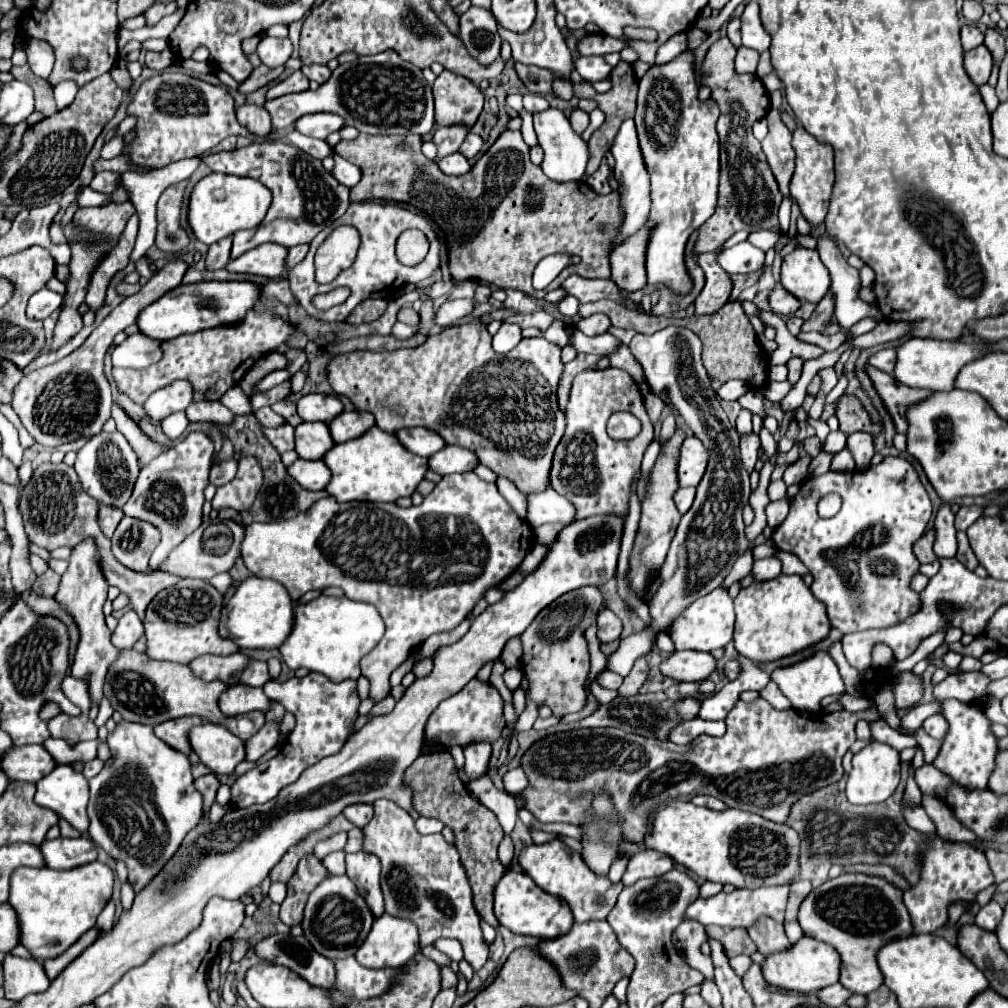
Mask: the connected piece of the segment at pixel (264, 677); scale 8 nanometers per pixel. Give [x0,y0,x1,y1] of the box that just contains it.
[241,660,272,686]

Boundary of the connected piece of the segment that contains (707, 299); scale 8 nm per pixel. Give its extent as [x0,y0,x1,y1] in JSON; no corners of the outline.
[694,250,732,316]

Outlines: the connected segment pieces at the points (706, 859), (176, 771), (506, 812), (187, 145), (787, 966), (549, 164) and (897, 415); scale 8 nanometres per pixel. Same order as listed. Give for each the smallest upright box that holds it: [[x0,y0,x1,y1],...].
[[644,800,800,888],[88,722,202,892],[468,776,518,832],[126,72,282,168],[762,938,840,992],[534,108,590,182],[864,366,932,434]]

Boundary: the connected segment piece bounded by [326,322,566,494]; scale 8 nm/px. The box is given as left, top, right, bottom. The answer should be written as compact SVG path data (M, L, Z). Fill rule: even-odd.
M468 322L468 324L462 324L462 326L444 328L440 334L430 336L422 346L418 346L414 350L392 350L392 352L370 352L370 350L362 350L362 352L340 354L332 362L328 362L328 368L326 368L328 382L330 382L330 386L332 386L332 390L336 394L348 396L350 402L356 406L356 410L360 410L360 412L372 412L374 418L376 418L376 426L380 430L384 430L384 432L394 434L396 430L410 428L410 426L430 428L436 434L440 434L446 444L456 444L456 446L462 446L462 448L474 452L478 456L480 464L488 466L492 472L496 472L500 476L510 478L518 486L518 490L522 494L532 494L532 492L538 492L538 490L546 490L548 488L548 474L550 474L552 454L554 454L554 448L558 446L558 442L560 442L560 438L564 434L564 426L566 426L564 412L558 408L558 402L556 402L556 386L558 386L558 380L562 376L562 366L564 366L562 360L560 360L560 348L554 346L552 342L548 342L546 338L528 338L528 340L522 340L518 344L518 348L514 348L512 352L498 354L498 352L492 350L492 344L490 342L492 342L492 336L488 334L488 330L482 324Z

